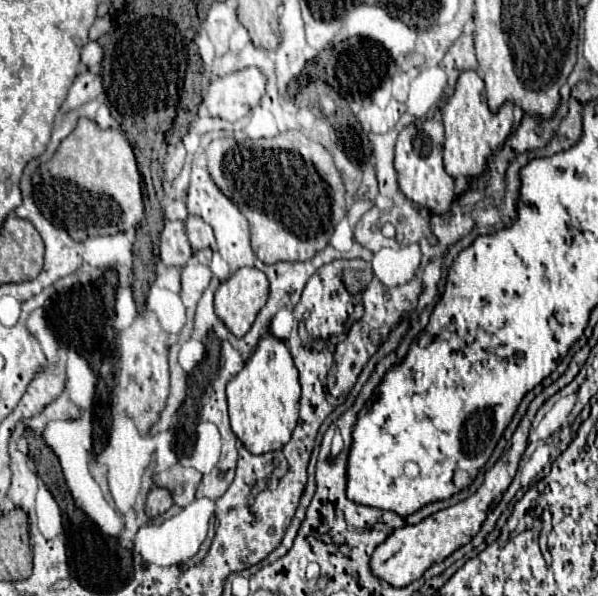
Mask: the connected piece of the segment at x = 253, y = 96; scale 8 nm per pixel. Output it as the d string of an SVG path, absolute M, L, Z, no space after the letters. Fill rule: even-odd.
M243 68L215 78L203 98L213 118L239 120L259 104L265 92L265 76L257 68Z

